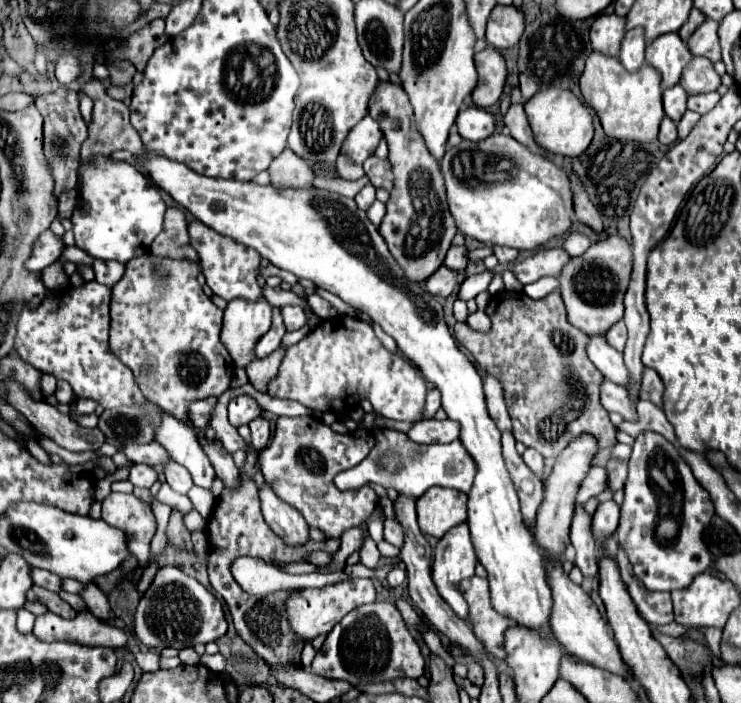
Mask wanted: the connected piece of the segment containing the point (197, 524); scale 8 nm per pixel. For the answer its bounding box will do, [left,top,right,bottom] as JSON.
[184,510,206,532]

